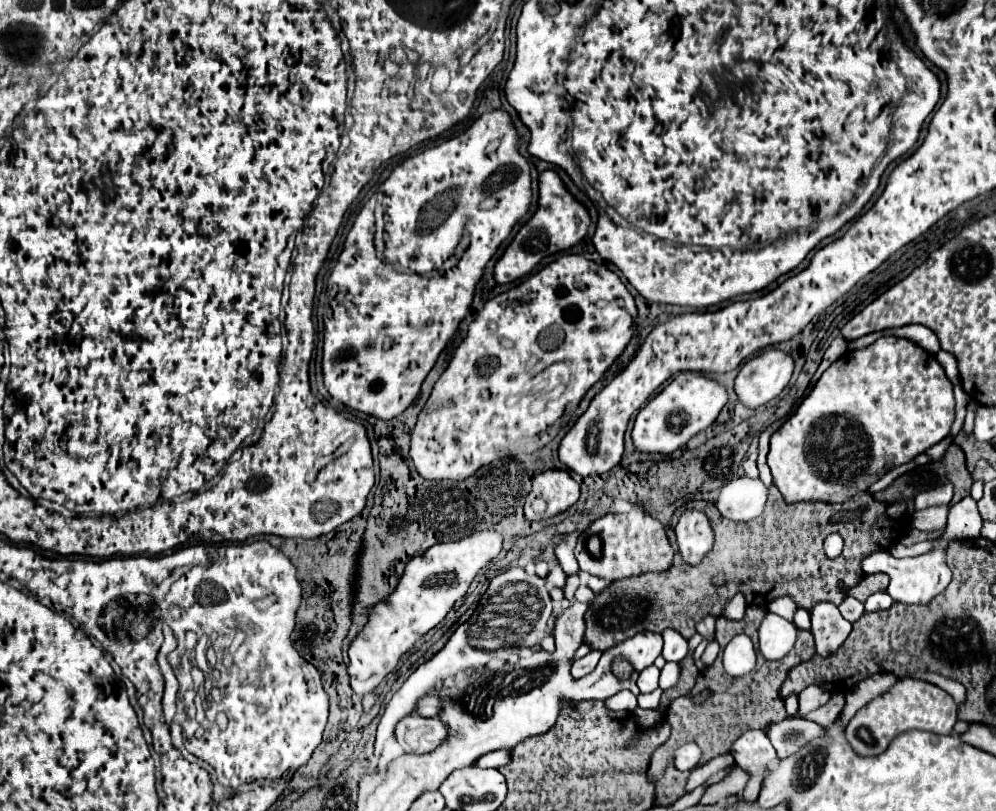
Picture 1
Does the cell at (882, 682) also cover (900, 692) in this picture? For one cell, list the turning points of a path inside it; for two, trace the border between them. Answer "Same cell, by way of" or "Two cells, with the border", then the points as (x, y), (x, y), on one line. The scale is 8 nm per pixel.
Two cells, with the border (845, 725), (850, 723), (850, 720), (860, 708), (863, 708), (870, 700), (874, 700), (876, 696), (881, 696), (884, 692), (887, 692), (899, 679)

